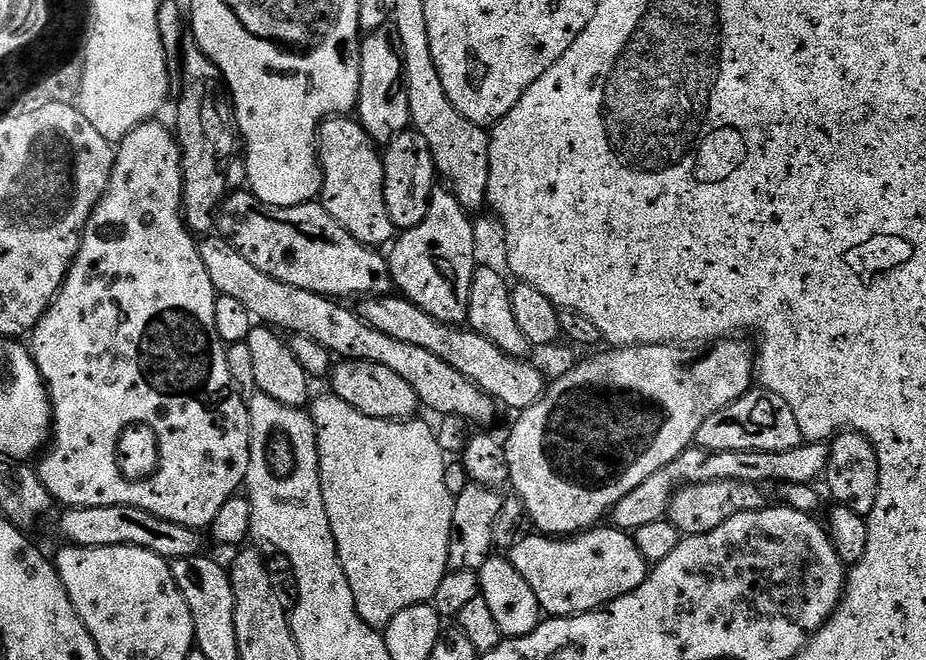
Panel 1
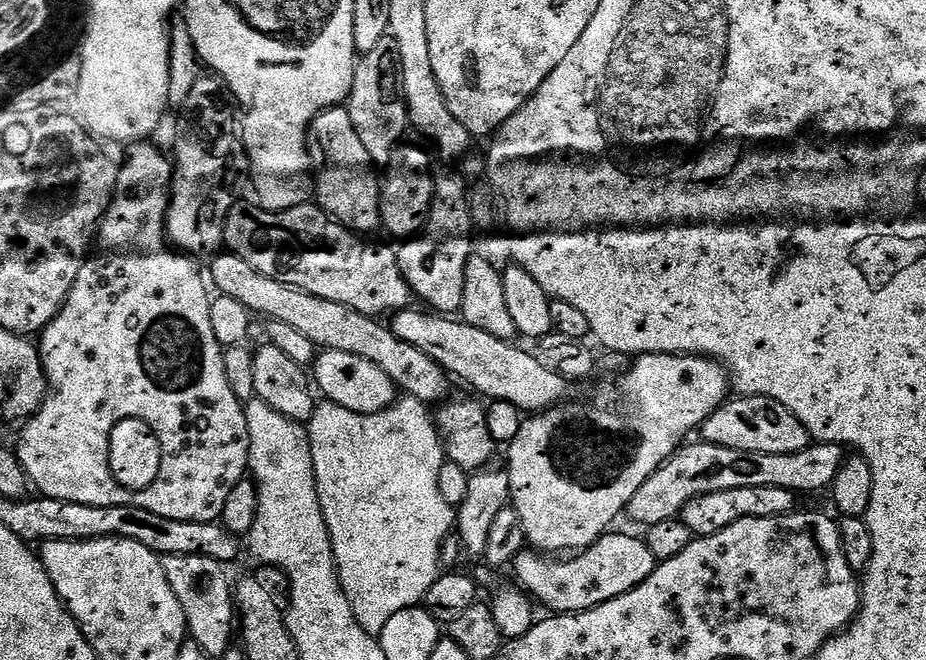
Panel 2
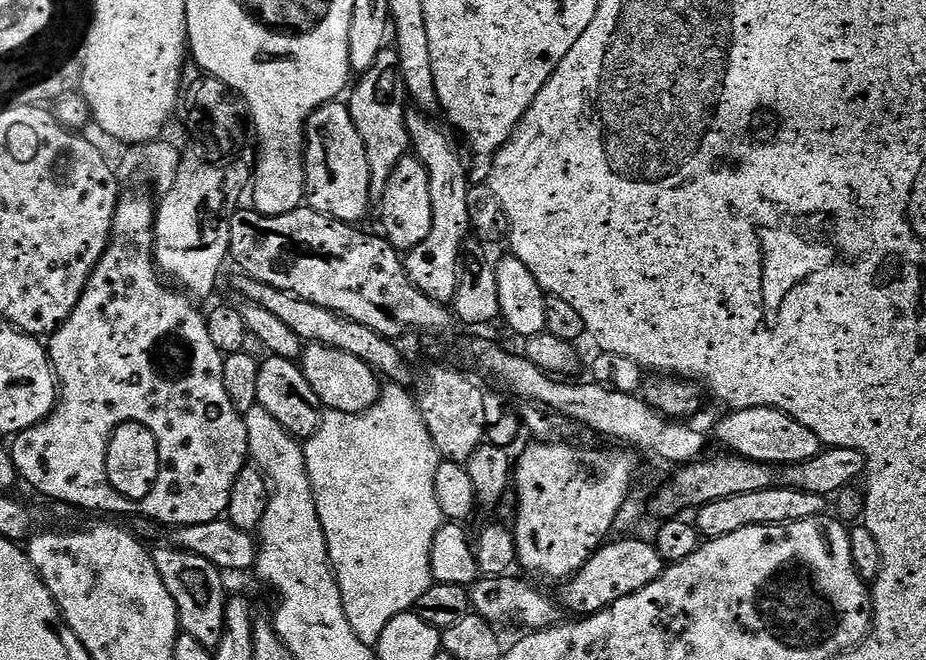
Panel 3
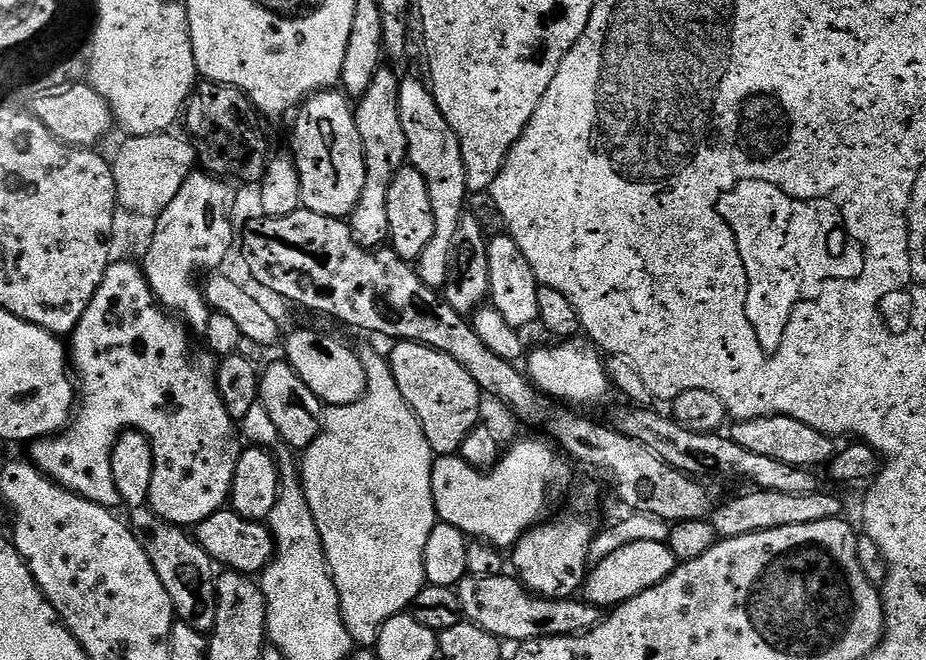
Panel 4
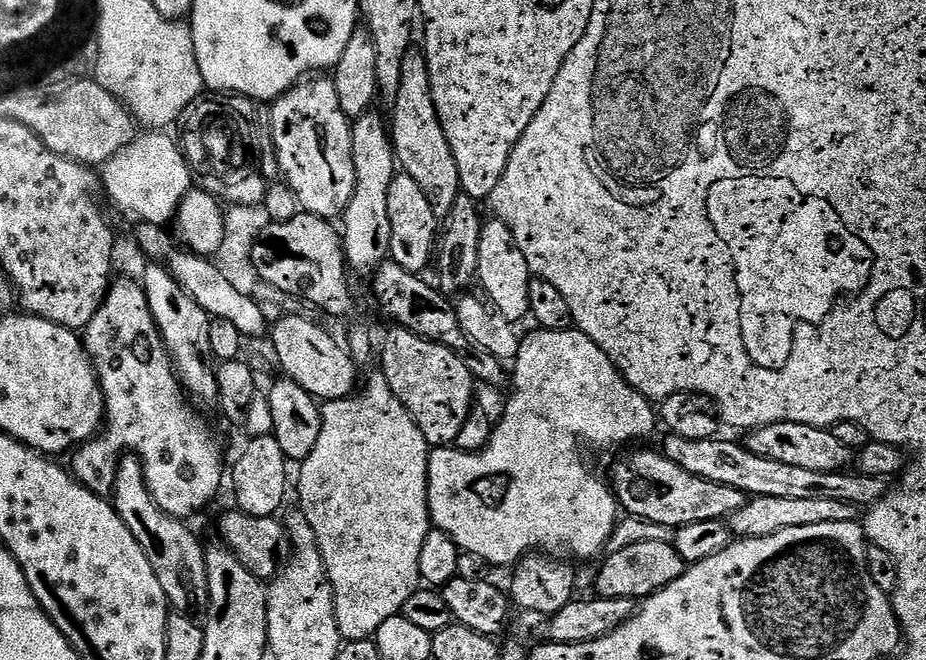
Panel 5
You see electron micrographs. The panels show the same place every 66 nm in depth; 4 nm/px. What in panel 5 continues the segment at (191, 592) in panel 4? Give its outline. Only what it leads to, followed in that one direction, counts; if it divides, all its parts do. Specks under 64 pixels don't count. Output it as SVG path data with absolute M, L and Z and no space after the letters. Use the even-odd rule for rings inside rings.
M128 454L121 459L120 467L116 469L111 499L116 513L122 522L126 522L130 534L138 538L138 546L142 546L146 558L150 558L150 566L154 566L154 574L158 574L158 582L162 582L169 605L178 612L203 613L210 598L205 545L200 545L199 538L188 529L189 525L185 521L166 514L156 505L146 486L144 465L139 456Z

